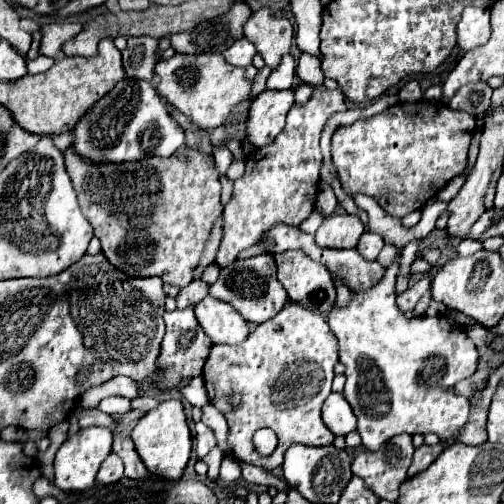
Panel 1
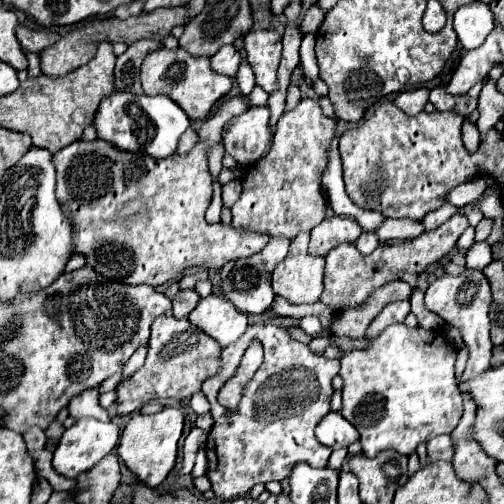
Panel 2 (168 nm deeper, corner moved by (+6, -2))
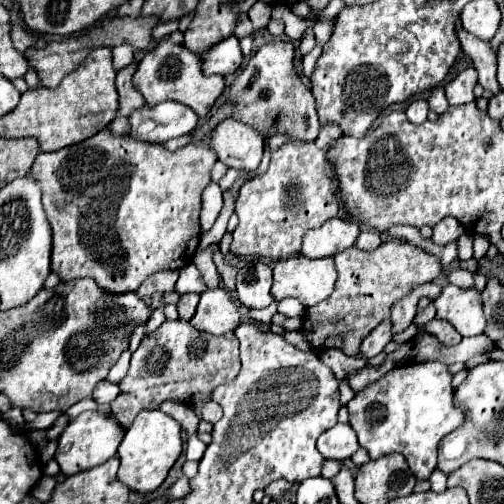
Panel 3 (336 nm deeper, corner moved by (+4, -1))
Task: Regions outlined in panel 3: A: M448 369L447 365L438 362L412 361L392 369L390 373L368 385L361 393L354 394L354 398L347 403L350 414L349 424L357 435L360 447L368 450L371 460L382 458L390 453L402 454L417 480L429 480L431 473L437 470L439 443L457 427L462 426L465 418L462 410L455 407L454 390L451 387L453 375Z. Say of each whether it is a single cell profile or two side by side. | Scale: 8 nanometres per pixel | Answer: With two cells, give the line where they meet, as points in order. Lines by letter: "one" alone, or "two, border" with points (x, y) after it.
A: one

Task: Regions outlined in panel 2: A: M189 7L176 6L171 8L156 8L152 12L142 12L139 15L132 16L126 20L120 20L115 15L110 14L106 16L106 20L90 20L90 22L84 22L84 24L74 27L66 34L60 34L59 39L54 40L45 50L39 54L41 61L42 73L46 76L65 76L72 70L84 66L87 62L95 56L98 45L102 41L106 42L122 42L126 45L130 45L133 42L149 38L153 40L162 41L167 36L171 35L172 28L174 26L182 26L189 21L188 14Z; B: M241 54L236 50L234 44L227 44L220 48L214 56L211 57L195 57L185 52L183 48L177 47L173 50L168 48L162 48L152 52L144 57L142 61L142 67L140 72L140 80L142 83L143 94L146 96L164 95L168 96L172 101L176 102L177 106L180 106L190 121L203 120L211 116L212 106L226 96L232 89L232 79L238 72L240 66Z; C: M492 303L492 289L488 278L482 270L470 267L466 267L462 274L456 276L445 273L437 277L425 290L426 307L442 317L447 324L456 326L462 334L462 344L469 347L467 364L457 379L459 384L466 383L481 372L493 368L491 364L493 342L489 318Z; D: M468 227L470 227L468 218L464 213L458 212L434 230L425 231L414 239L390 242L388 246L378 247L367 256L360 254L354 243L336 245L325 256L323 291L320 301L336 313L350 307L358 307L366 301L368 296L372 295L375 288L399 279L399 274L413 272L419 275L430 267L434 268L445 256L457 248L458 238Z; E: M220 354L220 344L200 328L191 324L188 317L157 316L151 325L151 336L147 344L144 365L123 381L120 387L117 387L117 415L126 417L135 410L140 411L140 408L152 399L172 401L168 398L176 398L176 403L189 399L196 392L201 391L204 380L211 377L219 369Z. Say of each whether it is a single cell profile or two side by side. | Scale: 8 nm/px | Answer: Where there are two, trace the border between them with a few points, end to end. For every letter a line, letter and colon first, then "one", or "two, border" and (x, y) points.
A: one
B: two, border (211, 57), (210, 65), (219, 73), (224, 73), (232, 78)
C: one
D: one
E: one

